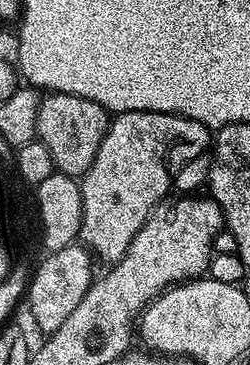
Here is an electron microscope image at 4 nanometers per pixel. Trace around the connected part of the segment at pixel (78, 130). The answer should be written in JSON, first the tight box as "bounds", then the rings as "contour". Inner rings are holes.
{"bounds":[35,92,108,180],"contour":[[[51,92],[40,101],[35,133],[38,141],[49,148],[49,156],[53,156],[56,171],[79,180],[86,174],[89,164],[93,164],[97,148],[101,148],[108,121],[108,111],[101,104],[85,100],[81,96]]]}

